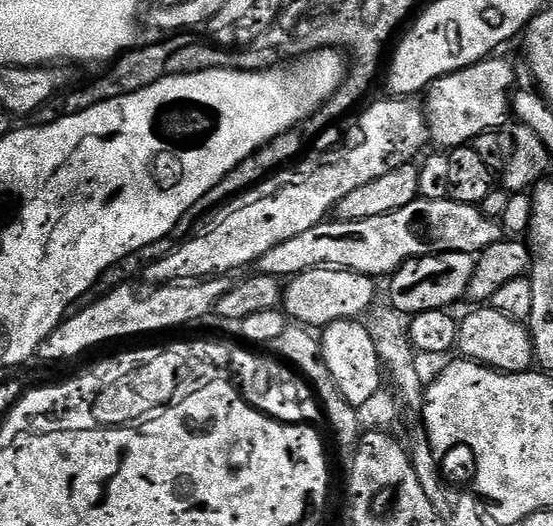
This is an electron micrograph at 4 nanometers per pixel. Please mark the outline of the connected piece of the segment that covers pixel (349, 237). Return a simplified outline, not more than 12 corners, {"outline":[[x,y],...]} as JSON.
{"outline":[[416,198],[369,220],[325,220],[257,263],[290,280],[379,280],[410,258],[478,255],[501,226],[479,206]]}

